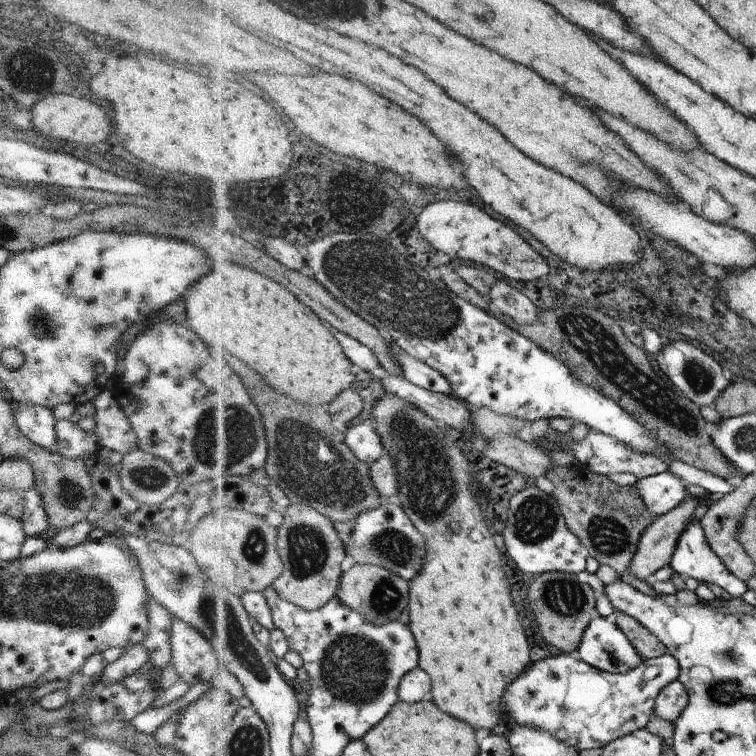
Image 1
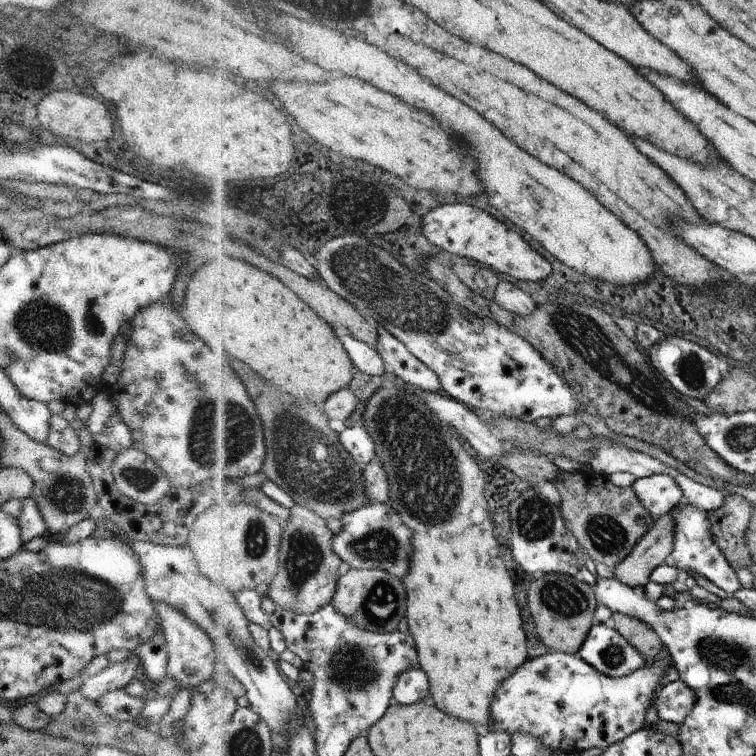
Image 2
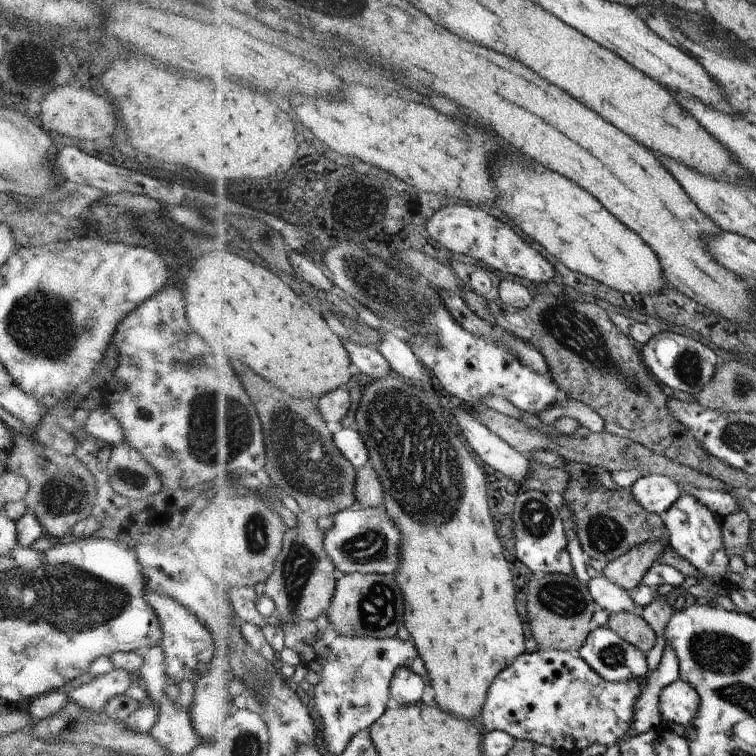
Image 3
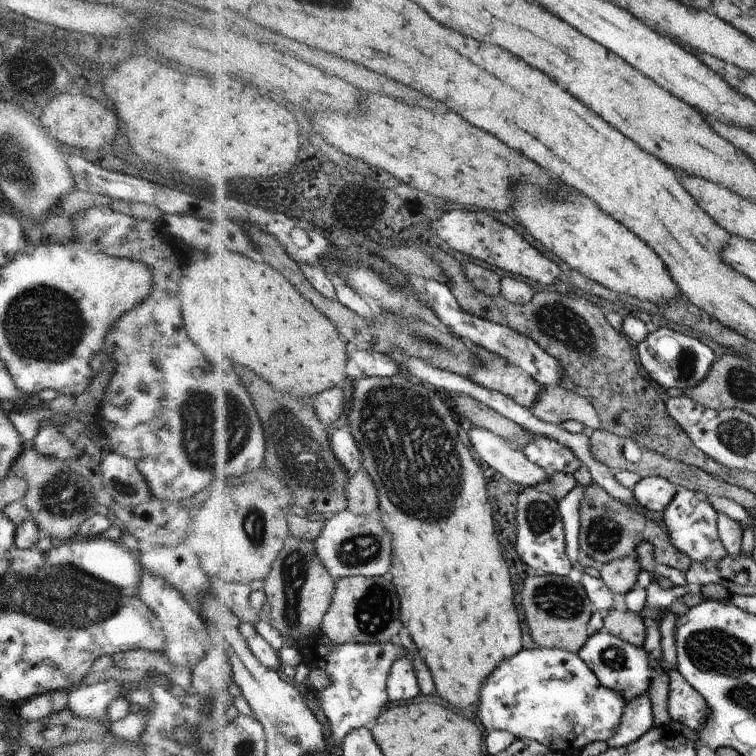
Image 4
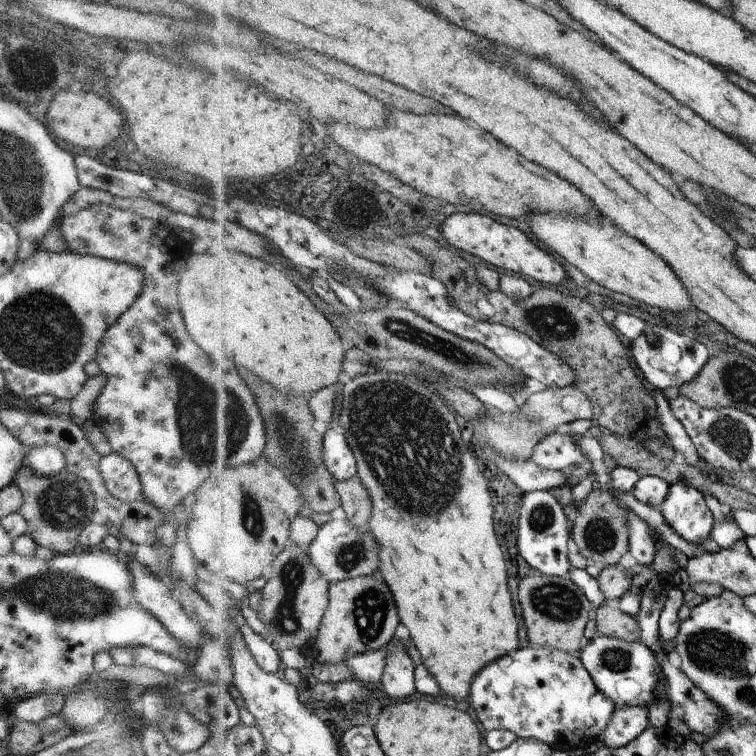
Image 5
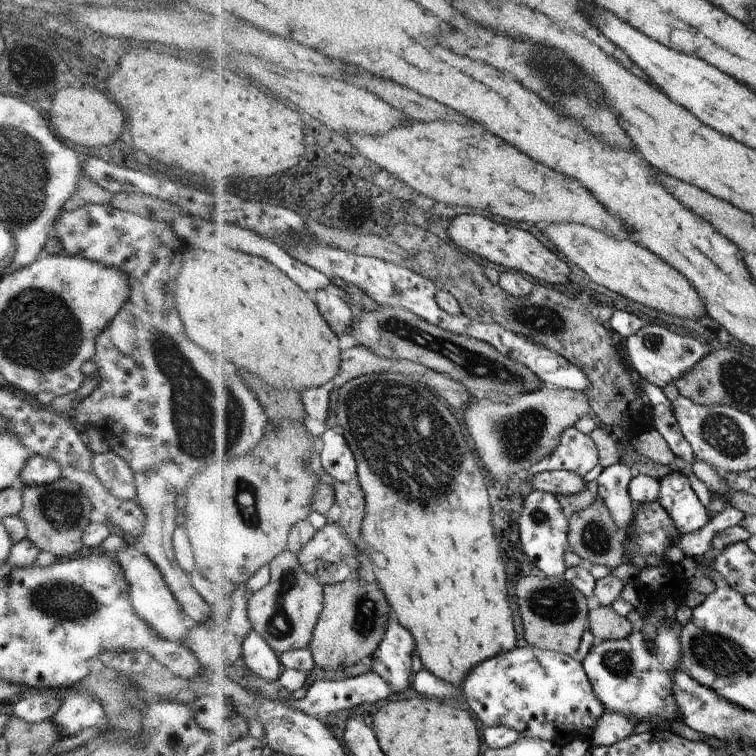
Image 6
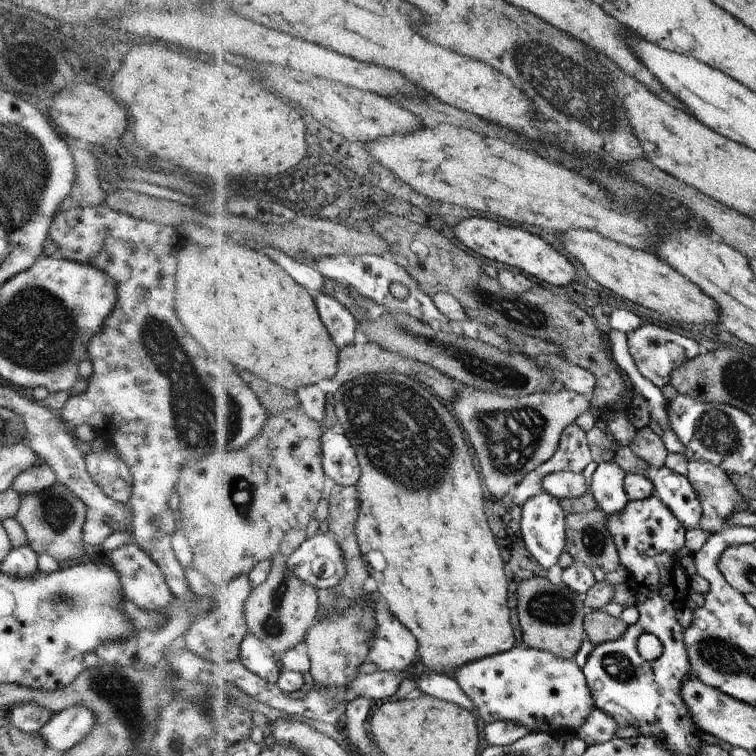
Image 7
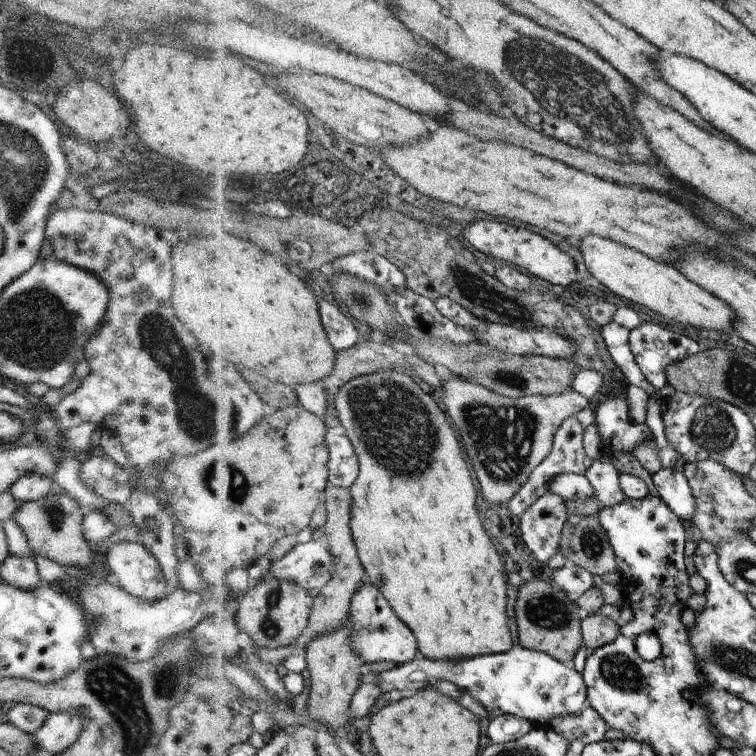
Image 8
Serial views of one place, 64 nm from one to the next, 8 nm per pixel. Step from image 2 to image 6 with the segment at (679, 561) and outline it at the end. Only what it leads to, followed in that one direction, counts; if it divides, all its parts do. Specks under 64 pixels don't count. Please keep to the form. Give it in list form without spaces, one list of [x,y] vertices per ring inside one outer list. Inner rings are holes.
[[[673,471],[664,478],[658,478],[660,482],[659,503],[668,516],[674,520],[674,526],[680,534],[692,534],[702,530],[708,524],[707,509],[698,499],[696,492],[690,485],[690,480],[679,471]]]

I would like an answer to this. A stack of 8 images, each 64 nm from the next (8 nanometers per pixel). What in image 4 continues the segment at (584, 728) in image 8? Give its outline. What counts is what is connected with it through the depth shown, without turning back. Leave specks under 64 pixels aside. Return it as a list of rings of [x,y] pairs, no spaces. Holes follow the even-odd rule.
[[[644,692],[644,696],[638,696],[638,698],[627,702],[627,708],[624,708],[620,726],[616,728],[612,738],[606,742],[608,747],[625,747],[631,742],[636,742],[652,727],[654,727],[652,702],[649,692]]]

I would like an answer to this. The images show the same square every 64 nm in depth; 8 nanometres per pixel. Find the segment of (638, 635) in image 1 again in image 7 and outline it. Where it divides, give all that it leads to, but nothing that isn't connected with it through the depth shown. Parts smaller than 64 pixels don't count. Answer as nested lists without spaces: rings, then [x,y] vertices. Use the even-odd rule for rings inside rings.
[[[603,609],[590,610],[586,620],[584,620],[586,637],[595,647],[619,639],[620,636],[624,635],[624,632],[627,632],[627,627],[620,618],[610,616]]]

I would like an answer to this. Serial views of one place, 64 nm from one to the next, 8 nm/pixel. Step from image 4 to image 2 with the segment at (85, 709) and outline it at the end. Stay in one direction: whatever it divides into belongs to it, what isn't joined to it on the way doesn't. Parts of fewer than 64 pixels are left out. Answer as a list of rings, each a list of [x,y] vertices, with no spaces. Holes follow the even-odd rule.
[[[138,656],[122,663],[111,663],[101,672],[87,676],[78,692],[96,705],[108,692],[125,689],[140,664]]]

